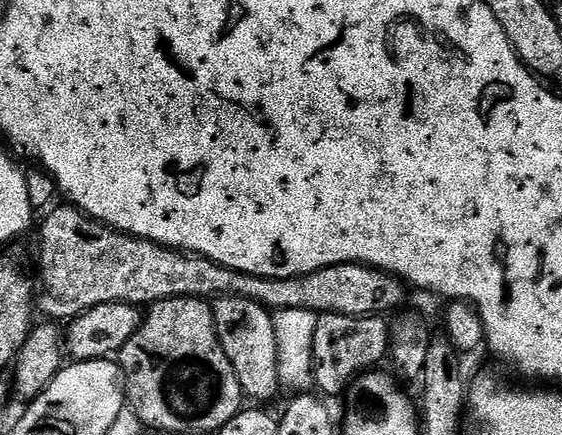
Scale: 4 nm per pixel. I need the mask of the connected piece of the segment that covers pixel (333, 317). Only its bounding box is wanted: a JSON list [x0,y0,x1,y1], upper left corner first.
[313,314,392,395]

